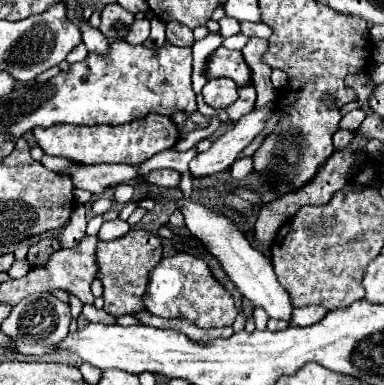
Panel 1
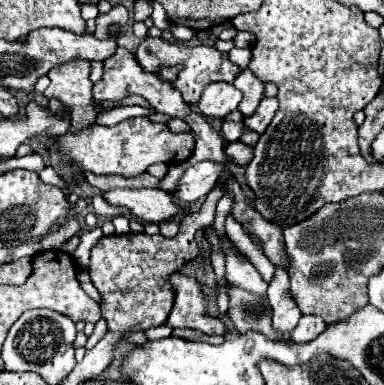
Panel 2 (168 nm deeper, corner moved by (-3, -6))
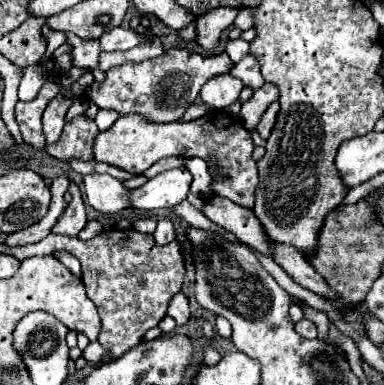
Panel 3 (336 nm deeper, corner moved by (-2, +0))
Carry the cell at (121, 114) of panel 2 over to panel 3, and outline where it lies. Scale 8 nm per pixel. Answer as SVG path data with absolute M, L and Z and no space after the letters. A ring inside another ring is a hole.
M99 110L95 122L97 122L99 130L107 130L107 128L111 128L111 124L113 124L117 118L119 118L119 114L113 112L113 110Z

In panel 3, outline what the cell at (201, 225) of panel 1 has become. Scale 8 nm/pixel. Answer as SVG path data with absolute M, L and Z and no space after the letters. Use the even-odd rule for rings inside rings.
M87 174L83 178L85 194L89 204L105 214L115 214L125 208L131 208L131 188L123 186L123 180L117 180L109 174Z

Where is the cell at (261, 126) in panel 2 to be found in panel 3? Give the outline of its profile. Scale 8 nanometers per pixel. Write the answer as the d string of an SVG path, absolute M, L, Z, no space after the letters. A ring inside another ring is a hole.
M273 102L273 104L269 104L269 108L265 110L265 114L261 116L261 120L259 120L259 124L257 124L257 132L261 134L261 138L267 138L267 136L269 136L271 128L273 128L273 124L275 124L277 110L279 110L279 104Z

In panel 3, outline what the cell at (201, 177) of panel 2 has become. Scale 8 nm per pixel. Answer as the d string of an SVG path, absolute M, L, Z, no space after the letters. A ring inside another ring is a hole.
M173 168L151 178L141 188L133 190L133 206L141 210L157 210L165 206L181 204L187 194L193 176L187 168Z

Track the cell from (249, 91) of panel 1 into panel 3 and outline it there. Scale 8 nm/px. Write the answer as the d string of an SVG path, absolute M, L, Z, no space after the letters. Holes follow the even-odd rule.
M247 54L241 62L237 62L231 68L231 76L243 80L243 84L249 86L251 90L259 90L265 84L265 80L263 80L263 76L259 72L259 62L251 54Z

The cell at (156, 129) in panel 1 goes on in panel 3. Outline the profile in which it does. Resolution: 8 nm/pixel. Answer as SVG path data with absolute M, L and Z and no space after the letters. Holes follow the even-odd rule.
M223 112L205 114L193 122L171 122L159 124L151 122L141 114L125 114L121 116L109 130L99 132L93 142L93 156L97 162L105 162L127 170L131 174L143 174L151 164L165 156L183 156L193 158L199 156L203 160L219 160L219 168L223 168L223 176L215 176L213 192L225 196L241 206L253 208L253 192L257 186L257 168L251 158L253 140L245 130L243 122L237 116L227 116Z

